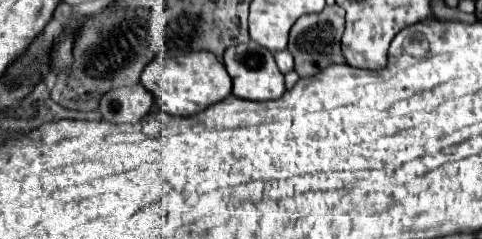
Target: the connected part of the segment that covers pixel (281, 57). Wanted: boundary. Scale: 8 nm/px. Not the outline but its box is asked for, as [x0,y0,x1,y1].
[274,49,294,73]

